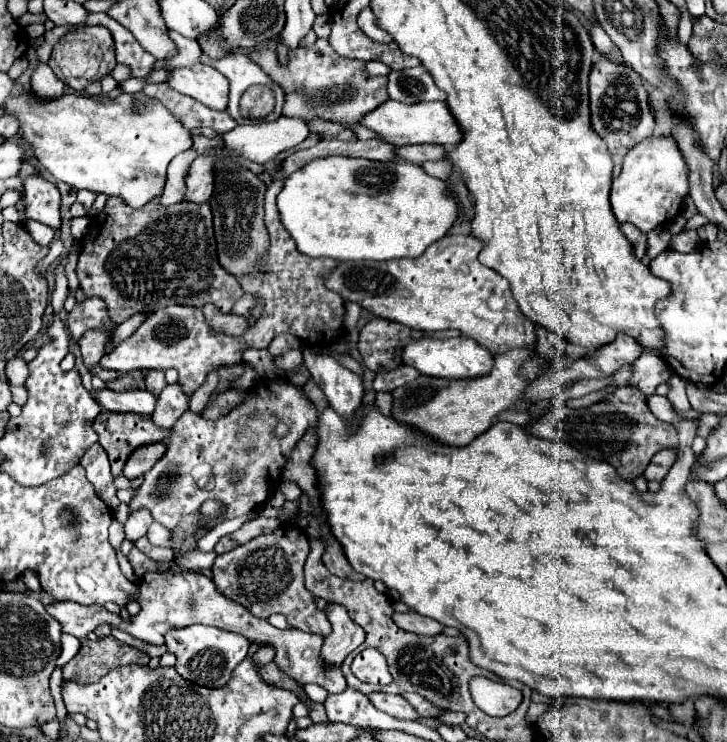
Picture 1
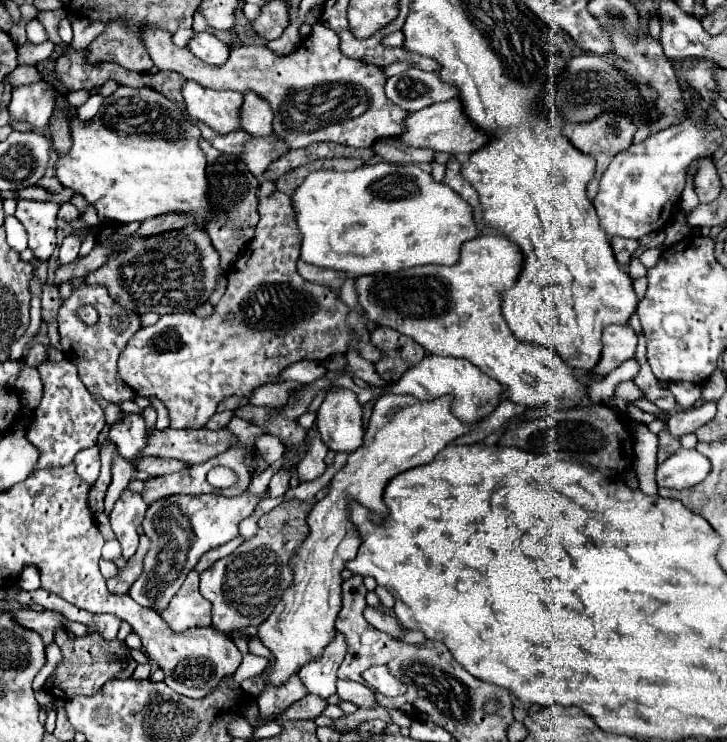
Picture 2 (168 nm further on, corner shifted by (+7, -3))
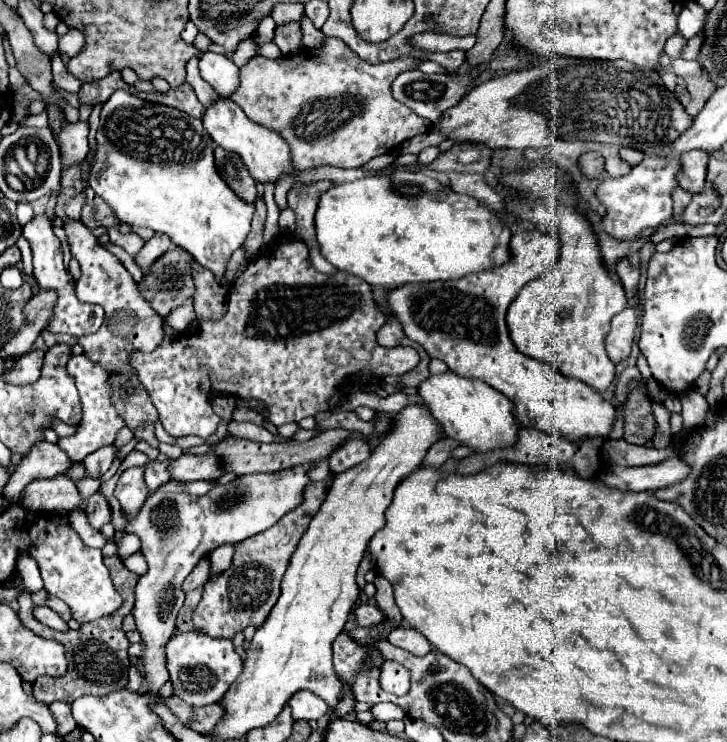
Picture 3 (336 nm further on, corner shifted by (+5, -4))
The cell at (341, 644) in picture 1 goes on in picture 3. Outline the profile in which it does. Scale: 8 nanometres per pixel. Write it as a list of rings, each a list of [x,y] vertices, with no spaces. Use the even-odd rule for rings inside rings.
[[[300,691],[300,693],[296,693],[296,695],[290,699],[288,705],[292,707],[292,719],[294,719],[294,721],[300,721],[300,719],[304,719],[304,721],[320,719],[320,717],[324,717],[324,715],[330,713],[330,707],[326,705],[326,701],[320,699],[320,697],[316,697],[316,695],[310,693],[310,691]]]

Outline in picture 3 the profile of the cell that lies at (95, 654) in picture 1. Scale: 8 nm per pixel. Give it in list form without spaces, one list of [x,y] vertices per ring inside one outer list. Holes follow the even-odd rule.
[[[114,555],[114,557],[104,557],[104,565],[108,567],[110,575],[112,575],[112,581],[114,581],[114,587],[116,591],[122,595],[124,603],[122,603],[122,609],[118,609],[116,613],[108,615],[108,617],[100,617],[96,621],[90,621],[90,623],[84,623],[80,625],[78,631],[66,631],[66,633],[60,633],[60,631],[54,631],[42,623],[38,623],[32,615],[32,599],[30,599],[30,593],[24,591],[20,597],[18,597],[18,603],[20,603],[20,611],[18,611],[18,617],[22,621],[22,625],[28,625],[28,629],[32,629],[32,633],[38,633],[38,637],[52,637],[54,641],[62,643],[66,649],[66,655],[68,655],[68,673],[64,677],[58,677],[58,679],[50,679],[50,677],[44,677],[40,679],[40,701],[44,703],[52,703],[52,701],[68,701],[68,703],[74,703],[78,697],[82,695],[106,695],[106,693],[112,693],[112,691],[118,691],[118,689],[124,689],[126,683],[128,683],[128,639],[122,631],[122,619],[132,611],[132,605],[134,605],[134,587],[136,587],[136,581],[138,577],[134,573],[130,573],[128,569],[124,569],[122,561]]]

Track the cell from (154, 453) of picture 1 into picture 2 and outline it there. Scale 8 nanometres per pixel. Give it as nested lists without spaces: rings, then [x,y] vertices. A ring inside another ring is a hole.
[[[144,456],[138,460],[138,470],[148,472],[150,476],[162,476],[162,474],[172,474],[178,470],[184,470],[186,464],[180,460],[172,458],[158,458],[158,456]]]

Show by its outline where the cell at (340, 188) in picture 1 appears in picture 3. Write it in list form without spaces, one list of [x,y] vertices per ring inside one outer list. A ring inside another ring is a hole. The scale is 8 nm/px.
[[[392,171],[392,175],[332,185],[326,193],[322,193],[316,211],[316,239],[324,257],[336,269],[350,271],[372,287],[380,285],[388,291],[406,283],[458,281],[468,273],[496,269],[510,261],[510,237],[510,227],[500,223],[486,205],[478,203],[470,195],[460,195],[450,187],[444,187],[422,171]]]

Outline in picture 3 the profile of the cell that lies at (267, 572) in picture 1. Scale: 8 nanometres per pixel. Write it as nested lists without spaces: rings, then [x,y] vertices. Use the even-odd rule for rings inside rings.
[[[324,481],[310,483],[304,493],[304,503],[298,509],[284,515],[284,519],[276,523],[274,527],[270,527],[268,531],[248,537],[236,545],[236,553],[234,553],[230,569],[210,579],[204,585],[202,601],[192,613],[192,623],[198,633],[208,633],[210,637],[232,639],[244,627],[248,625],[260,627],[264,623],[270,609],[276,605],[280,597],[280,581],[286,571],[286,565],[300,537],[308,529],[312,517],[318,513],[324,497],[326,497],[326,483]]]

